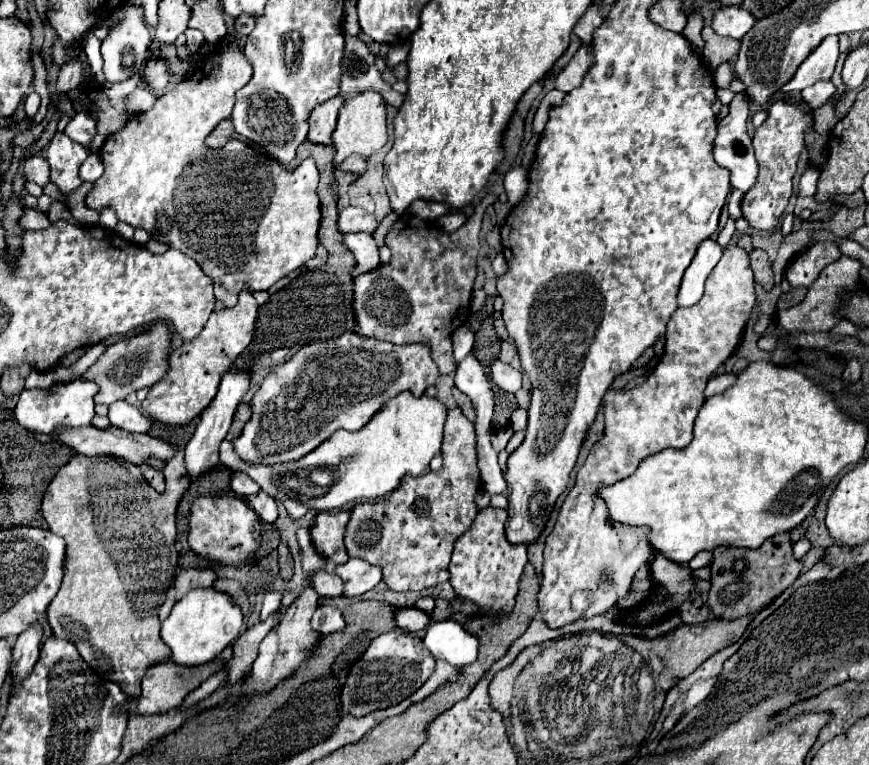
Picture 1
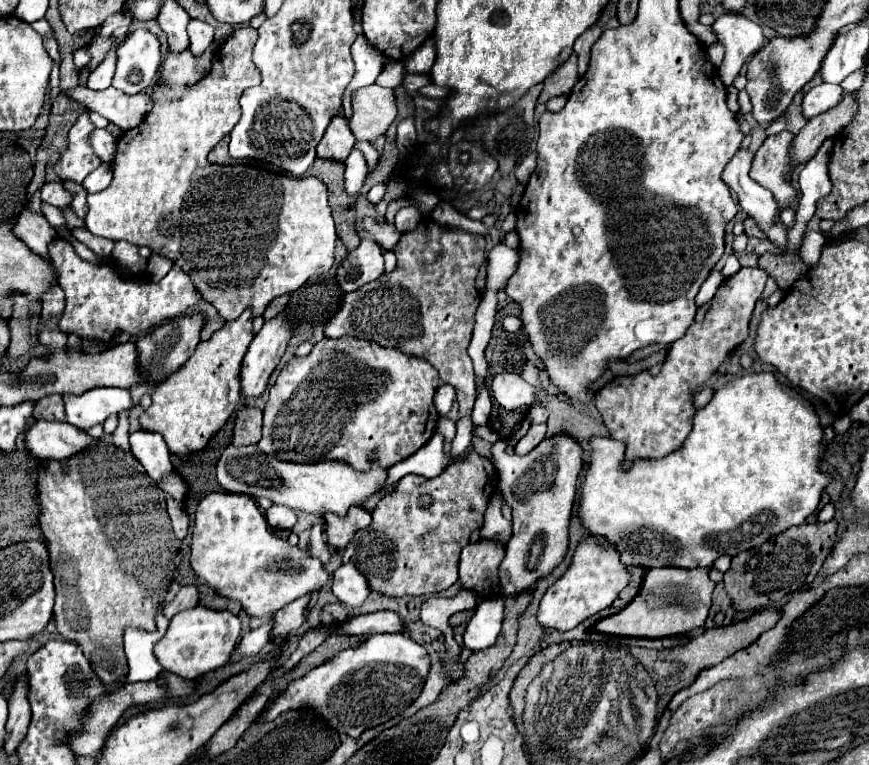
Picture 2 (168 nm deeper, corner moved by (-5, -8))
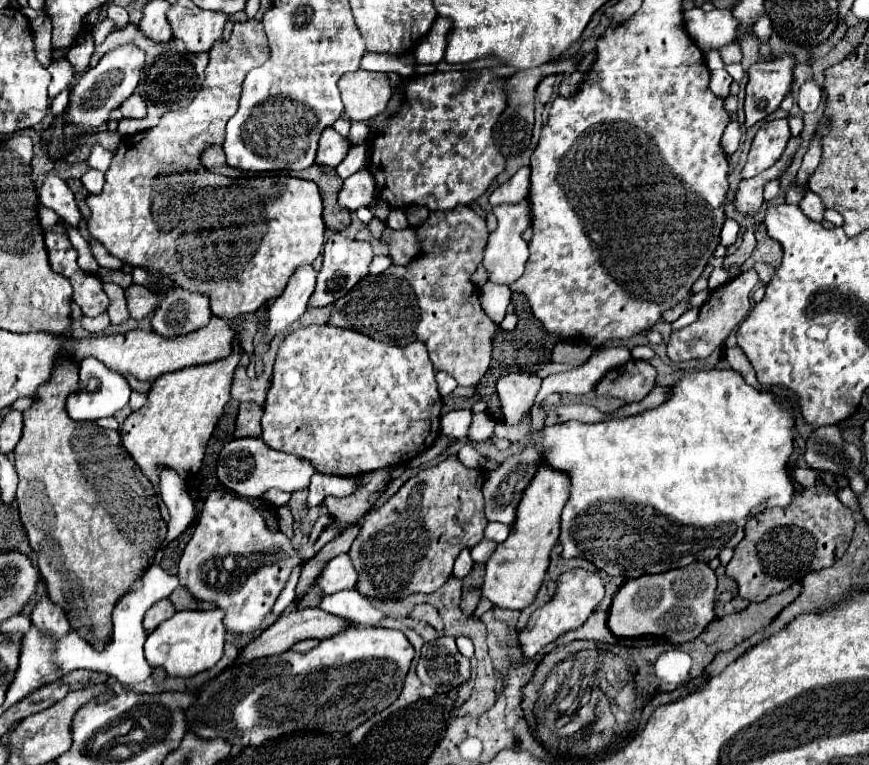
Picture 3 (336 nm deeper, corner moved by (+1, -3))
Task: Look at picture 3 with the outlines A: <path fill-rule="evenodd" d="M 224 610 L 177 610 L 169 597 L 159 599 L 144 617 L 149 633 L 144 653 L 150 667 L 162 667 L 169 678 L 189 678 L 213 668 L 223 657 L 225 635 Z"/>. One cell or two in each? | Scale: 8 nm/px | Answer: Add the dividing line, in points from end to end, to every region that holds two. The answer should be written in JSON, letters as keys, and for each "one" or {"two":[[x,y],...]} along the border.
{"A":{"two":[[177,610],[160,622],[149,633]]}}

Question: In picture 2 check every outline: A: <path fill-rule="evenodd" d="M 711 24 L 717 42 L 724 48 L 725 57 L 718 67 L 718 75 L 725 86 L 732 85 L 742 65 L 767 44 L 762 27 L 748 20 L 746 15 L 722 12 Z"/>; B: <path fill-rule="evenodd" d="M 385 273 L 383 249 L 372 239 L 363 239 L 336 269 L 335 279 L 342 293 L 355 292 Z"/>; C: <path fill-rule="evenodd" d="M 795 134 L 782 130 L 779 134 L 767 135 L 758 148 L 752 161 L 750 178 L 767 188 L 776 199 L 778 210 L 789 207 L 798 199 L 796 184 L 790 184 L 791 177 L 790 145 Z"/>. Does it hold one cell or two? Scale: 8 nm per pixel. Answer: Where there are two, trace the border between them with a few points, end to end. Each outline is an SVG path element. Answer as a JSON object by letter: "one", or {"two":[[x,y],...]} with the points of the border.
{"A":"one","B":"one","C":"one"}

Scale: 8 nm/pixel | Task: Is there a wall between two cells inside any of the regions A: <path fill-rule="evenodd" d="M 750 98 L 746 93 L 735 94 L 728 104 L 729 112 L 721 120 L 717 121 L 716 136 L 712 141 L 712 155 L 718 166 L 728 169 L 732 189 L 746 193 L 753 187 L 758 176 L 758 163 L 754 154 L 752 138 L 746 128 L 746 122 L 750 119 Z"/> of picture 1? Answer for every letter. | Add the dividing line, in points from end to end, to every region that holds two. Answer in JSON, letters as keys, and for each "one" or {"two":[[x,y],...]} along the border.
{"A":"one"}

